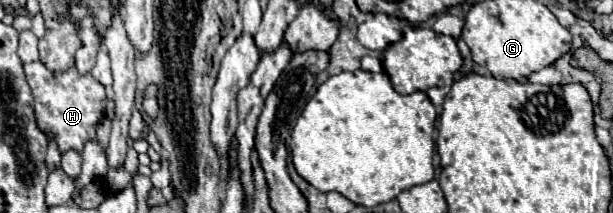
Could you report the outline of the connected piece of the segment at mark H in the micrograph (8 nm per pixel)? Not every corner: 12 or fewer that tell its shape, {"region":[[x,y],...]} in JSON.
{"region":[[24,64],[40,130],[82,152],[104,118],[104,86],[76,68]]}

